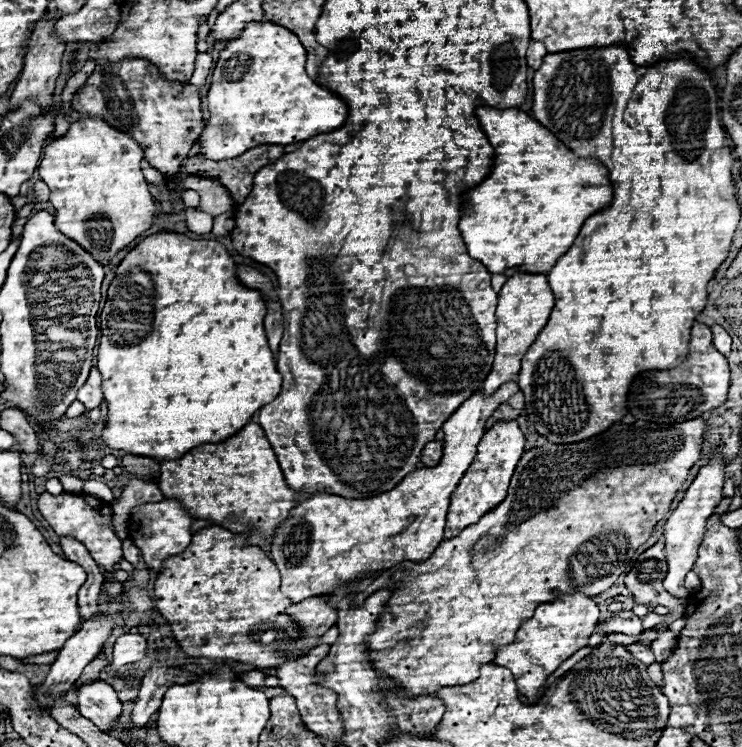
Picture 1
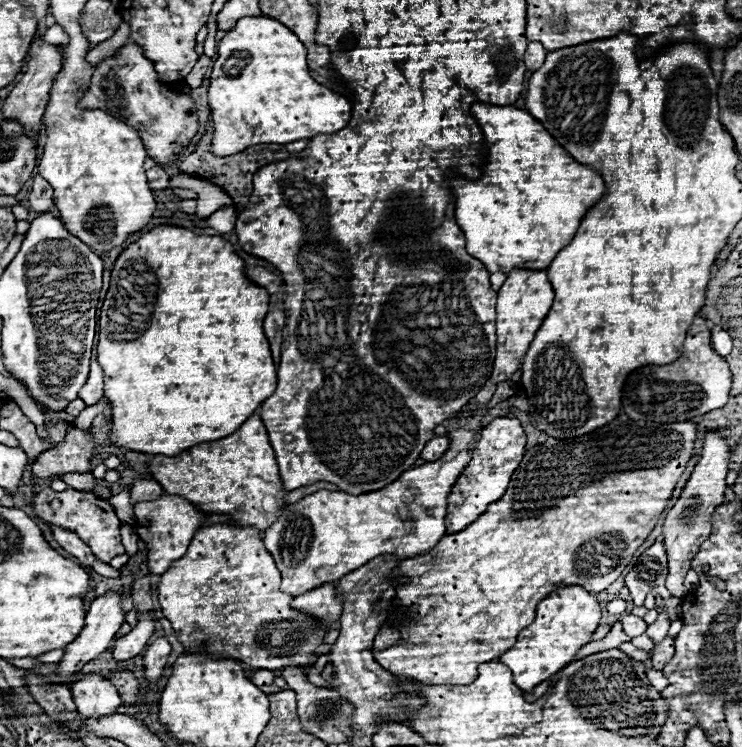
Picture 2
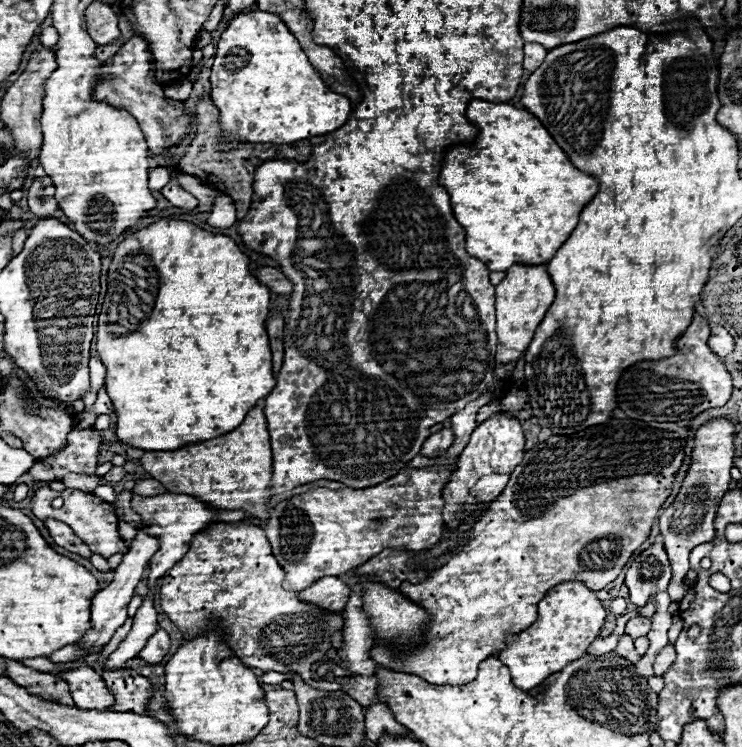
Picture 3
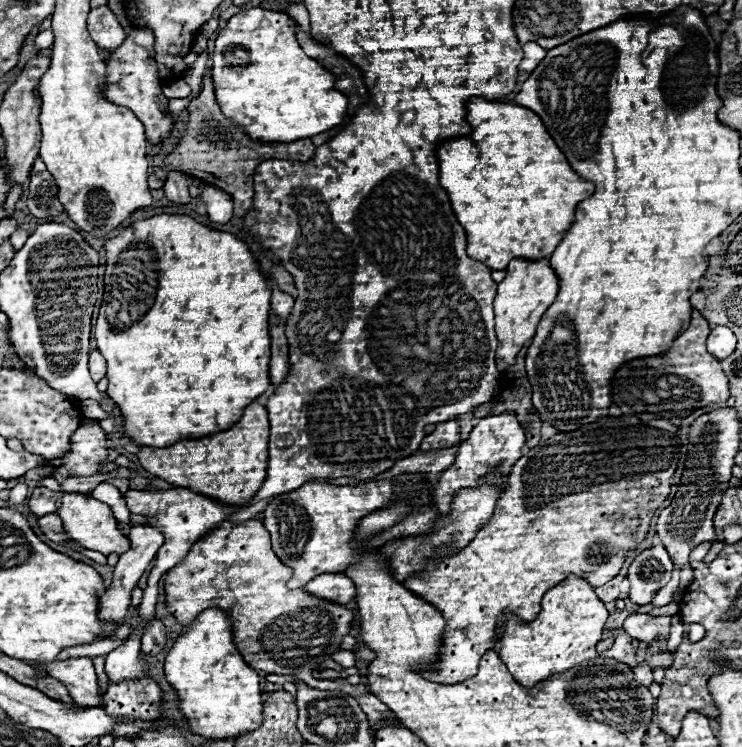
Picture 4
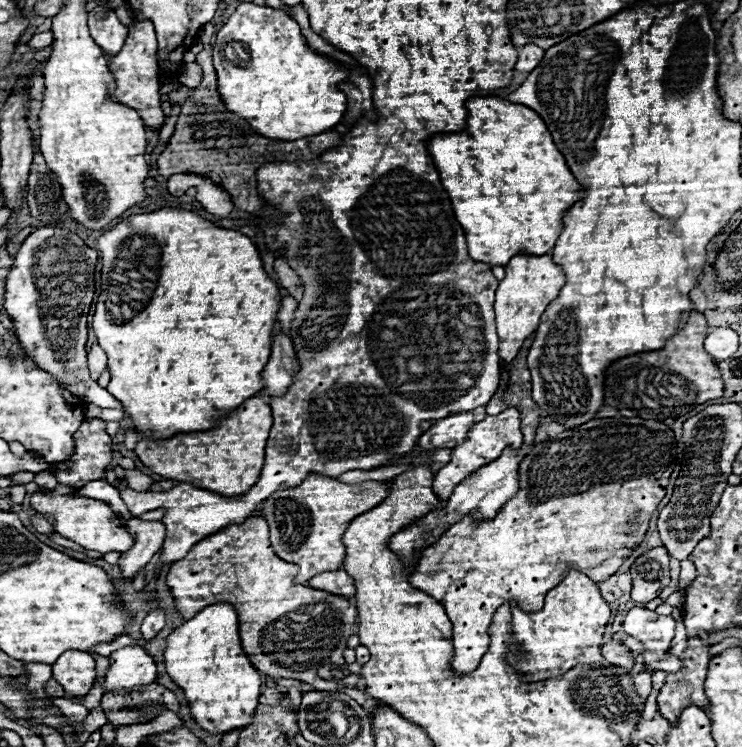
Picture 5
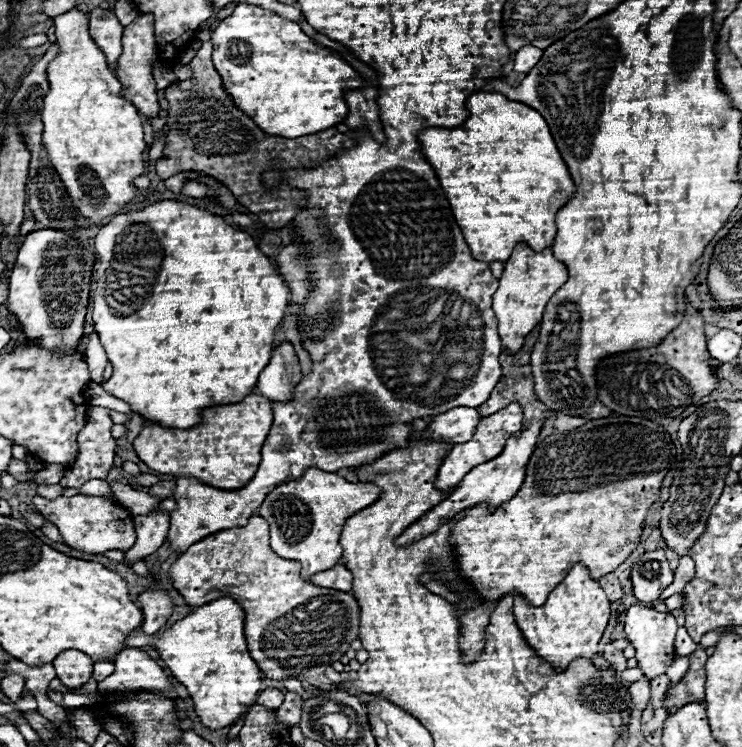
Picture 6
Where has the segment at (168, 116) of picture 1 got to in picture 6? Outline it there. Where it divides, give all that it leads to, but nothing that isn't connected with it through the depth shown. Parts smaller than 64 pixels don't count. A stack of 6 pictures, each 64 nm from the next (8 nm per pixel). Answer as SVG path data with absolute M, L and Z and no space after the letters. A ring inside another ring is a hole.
M138 14L132 24L128 24L122 32L122 46L124 52L118 58L118 80L122 82L122 94L128 98L140 114L144 116L158 116L160 106L158 106L158 96L156 96L156 82L152 78L152 62L156 60L156 40L154 40L154 20L152 14Z

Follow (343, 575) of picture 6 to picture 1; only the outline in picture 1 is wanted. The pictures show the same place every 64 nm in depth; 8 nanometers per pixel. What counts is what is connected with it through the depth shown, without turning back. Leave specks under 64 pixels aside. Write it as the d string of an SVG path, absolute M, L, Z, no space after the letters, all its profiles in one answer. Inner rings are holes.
M324 594L324 596L310 596L308 600L302 600L298 604L290 604L288 614L304 630L304 638L298 644L290 646L288 652L300 652L302 648L314 648L318 644L316 638L336 624L338 608L332 608L328 602L328 594Z

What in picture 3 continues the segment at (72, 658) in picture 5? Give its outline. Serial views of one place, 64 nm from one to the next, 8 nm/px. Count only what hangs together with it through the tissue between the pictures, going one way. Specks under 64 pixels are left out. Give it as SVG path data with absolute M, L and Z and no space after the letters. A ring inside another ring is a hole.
M46 657L28 658L22 662L38 672L48 672L66 680L76 706L82 710L108 710L114 704L114 696L102 676L84 662L78 662L76 666L58 666Z

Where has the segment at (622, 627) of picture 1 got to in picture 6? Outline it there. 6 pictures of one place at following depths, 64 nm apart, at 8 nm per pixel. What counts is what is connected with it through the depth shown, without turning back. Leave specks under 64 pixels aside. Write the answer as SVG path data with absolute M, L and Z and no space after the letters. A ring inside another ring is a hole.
M634 604L626 610L626 626L624 628L626 628L628 640L636 648L638 668L644 672L644 676L656 678L656 676L664 674L666 668L676 658L676 654L674 654L674 636L676 636L678 624L676 624L674 616L670 612L656 612L650 606Z

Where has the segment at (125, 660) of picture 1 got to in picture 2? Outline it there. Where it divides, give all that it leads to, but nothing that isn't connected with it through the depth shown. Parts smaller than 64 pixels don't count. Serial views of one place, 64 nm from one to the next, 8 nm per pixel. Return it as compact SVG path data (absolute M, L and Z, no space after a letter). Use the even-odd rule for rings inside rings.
M142 612L142 614L138 616L138 622L136 622L136 626L132 628L132 632L128 632L126 636L122 636L122 638L116 642L116 646L114 646L114 650L112 650L114 660L116 660L116 662L124 662L124 660L128 660L128 658L138 656L138 654L146 648L150 636L154 634L154 626L156 626L154 614L152 614L152 612Z

